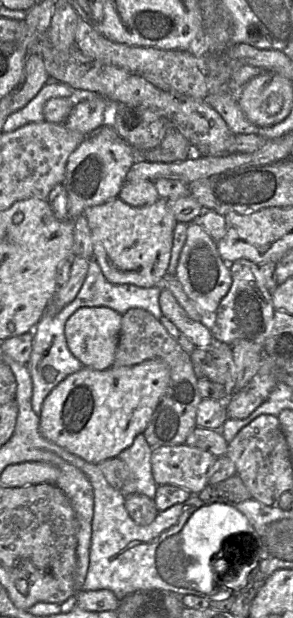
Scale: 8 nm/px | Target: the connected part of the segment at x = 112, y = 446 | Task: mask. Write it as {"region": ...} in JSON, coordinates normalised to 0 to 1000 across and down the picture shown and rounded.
{"region":[[[502,583],[478,589],[444,594],[396,594],[382,592],[365,599],[324,599],[314,595],[287,594],[273,600],[235,607],[212,618],[205,618],[154,644],[140,670],[137,670],[137,699],[154,710],[164,714],[225,727],[239,733],[263,736],[283,744],[334,751],[362,743],[399,739],[420,728],[447,722],[461,707],[495,697],[509,686],[522,668],[539,657],[553,641],[560,639],[580,617],[580,595],[553,583]]]}

